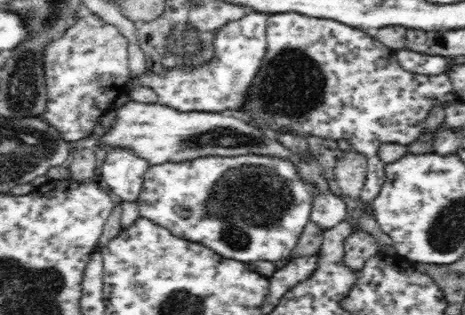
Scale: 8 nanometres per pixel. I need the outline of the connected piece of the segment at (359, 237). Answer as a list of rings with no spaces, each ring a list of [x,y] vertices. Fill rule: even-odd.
[[[354,230],[348,238],[344,238],[343,264],[354,273],[362,271],[366,261],[379,255],[384,255],[384,252],[367,231]]]

